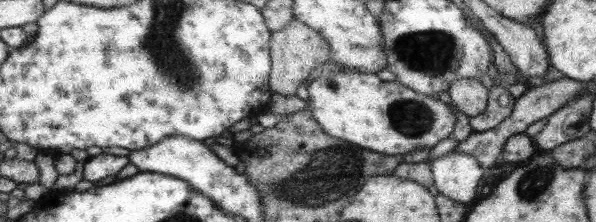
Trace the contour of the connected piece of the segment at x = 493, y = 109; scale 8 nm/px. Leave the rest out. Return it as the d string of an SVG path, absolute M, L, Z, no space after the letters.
M503 82L491 87L487 111L469 119L472 130L478 132L490 130L510 116L515 106L515 98L507 87L508 85Z

